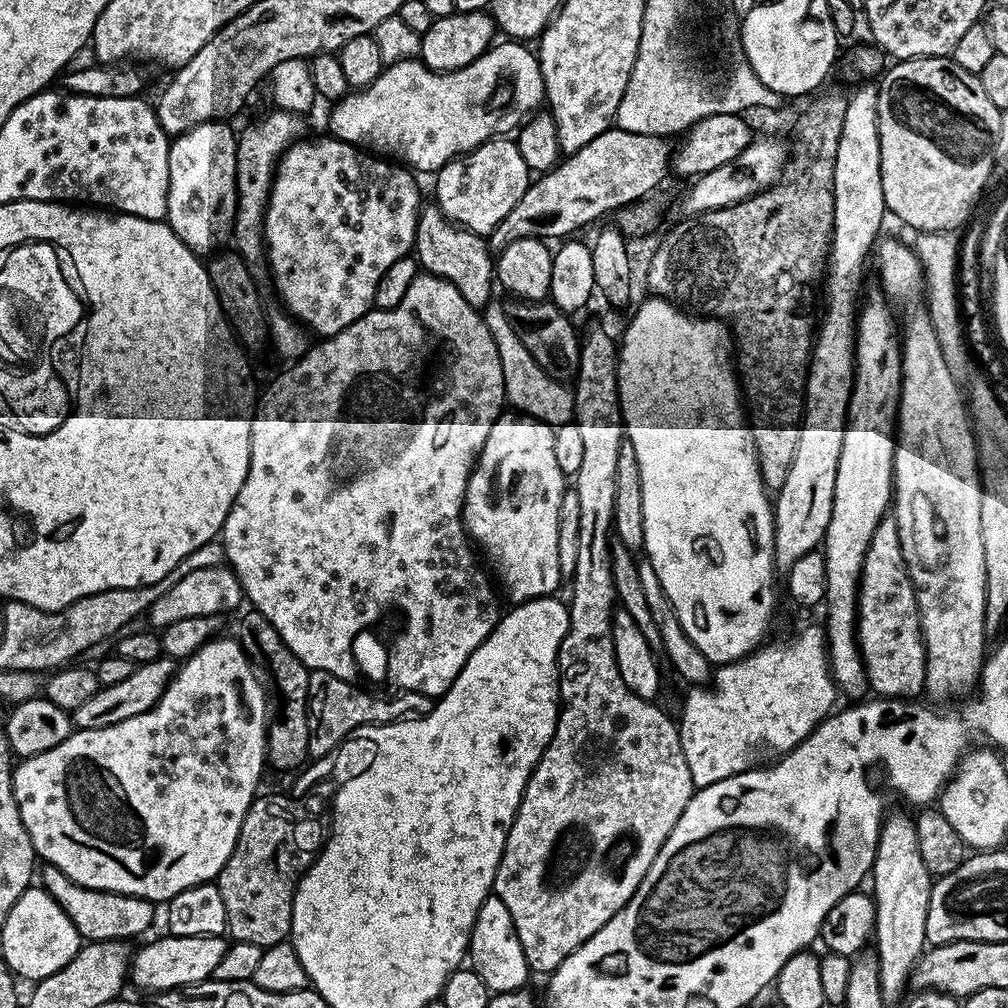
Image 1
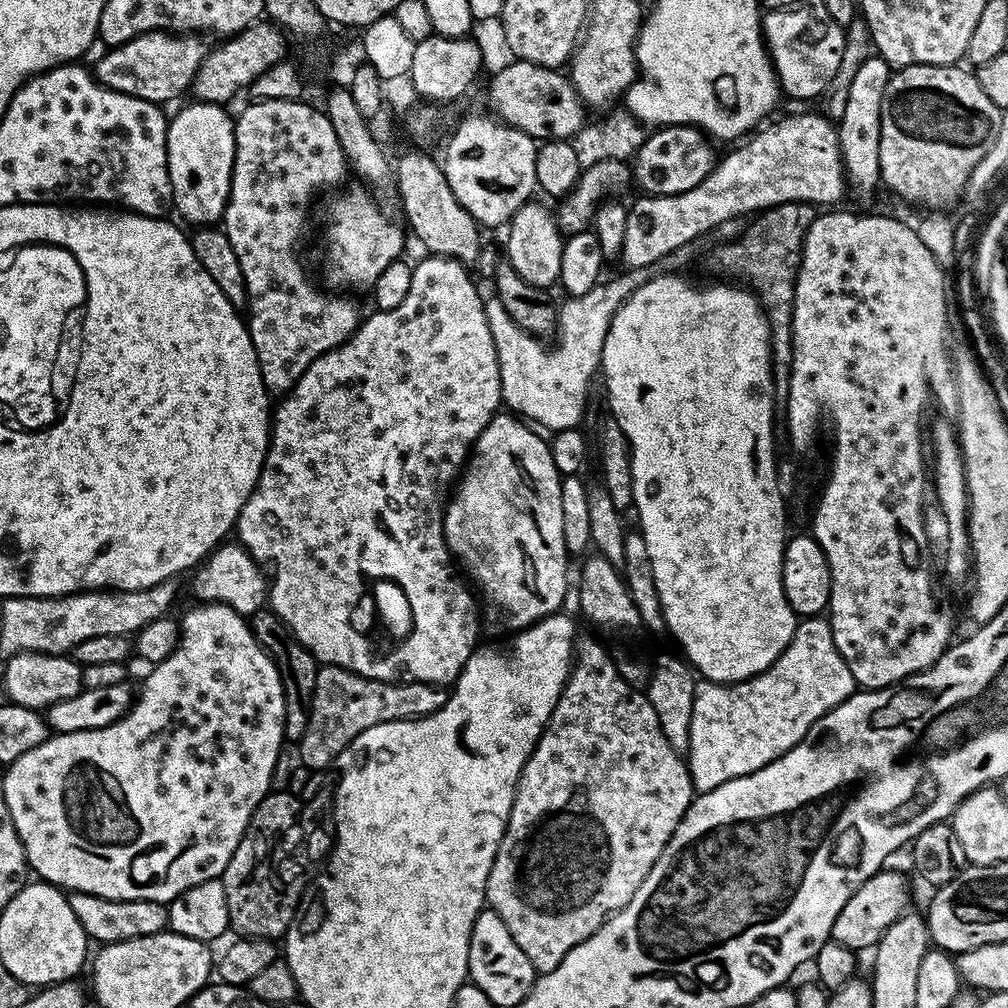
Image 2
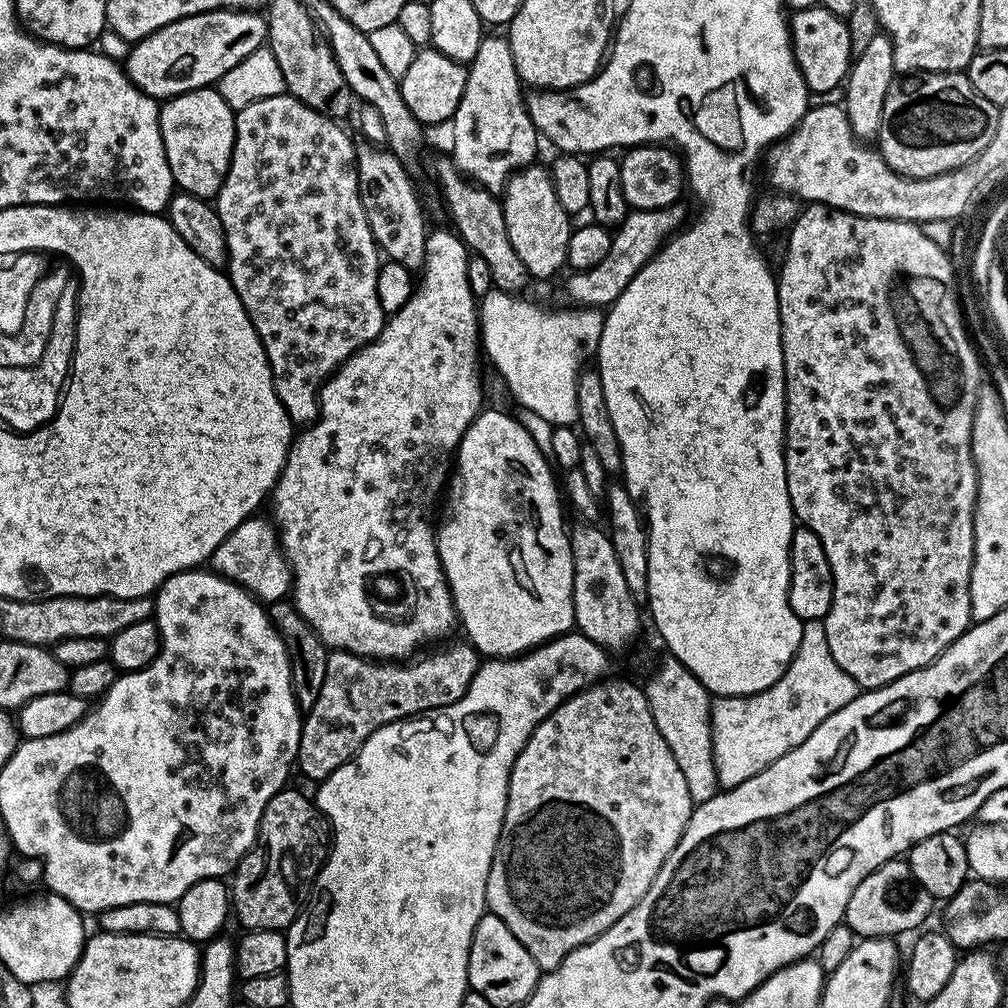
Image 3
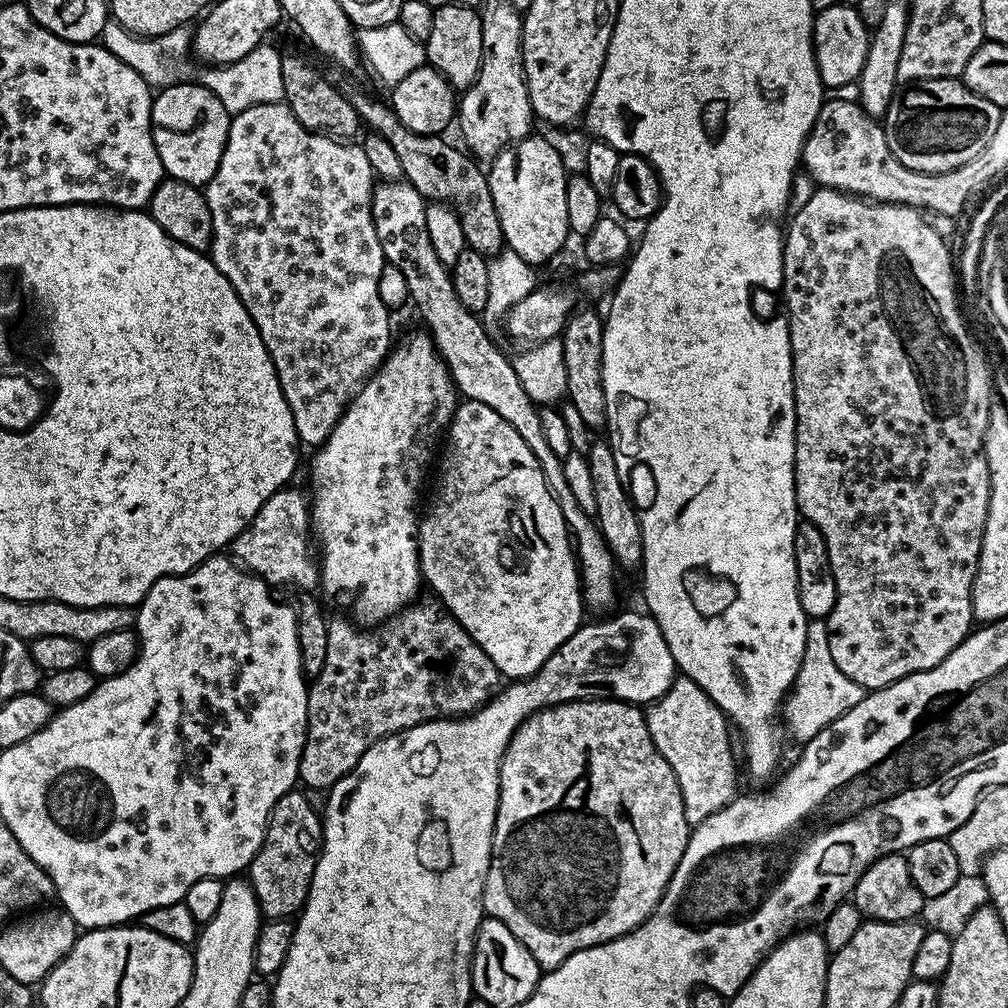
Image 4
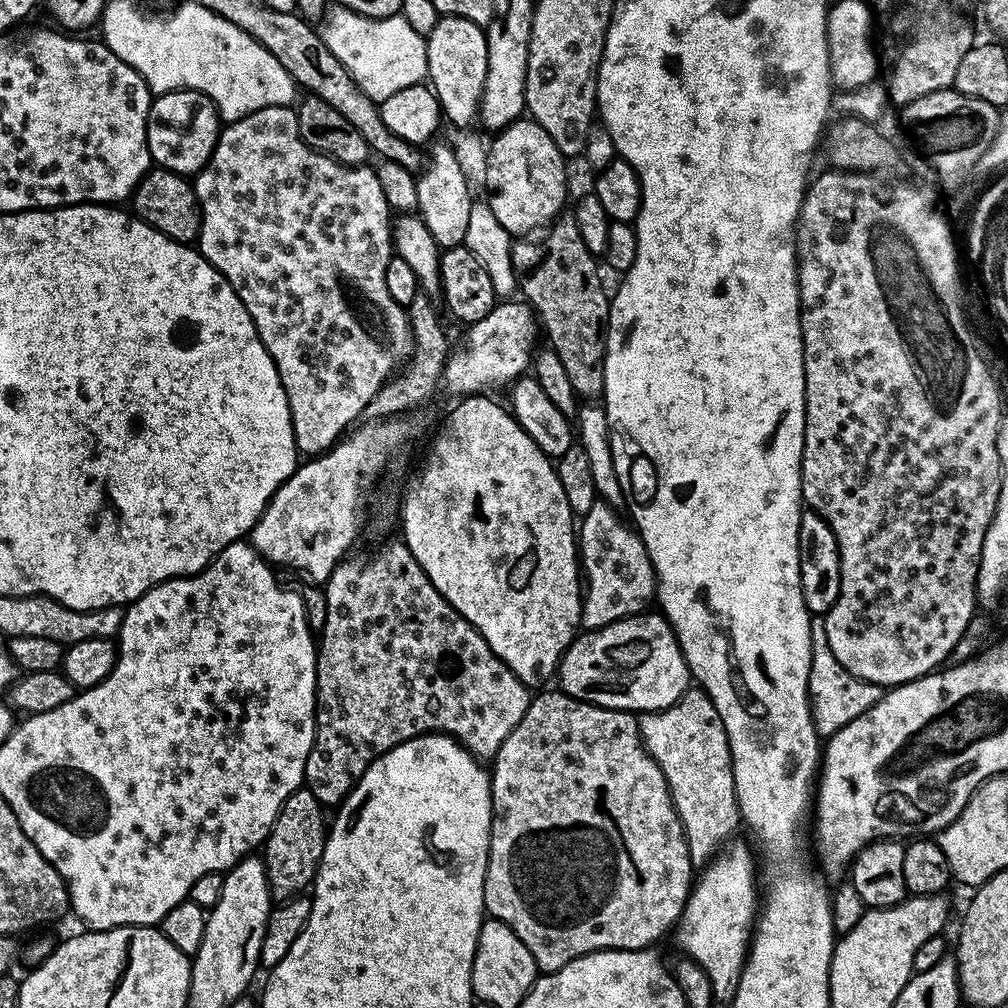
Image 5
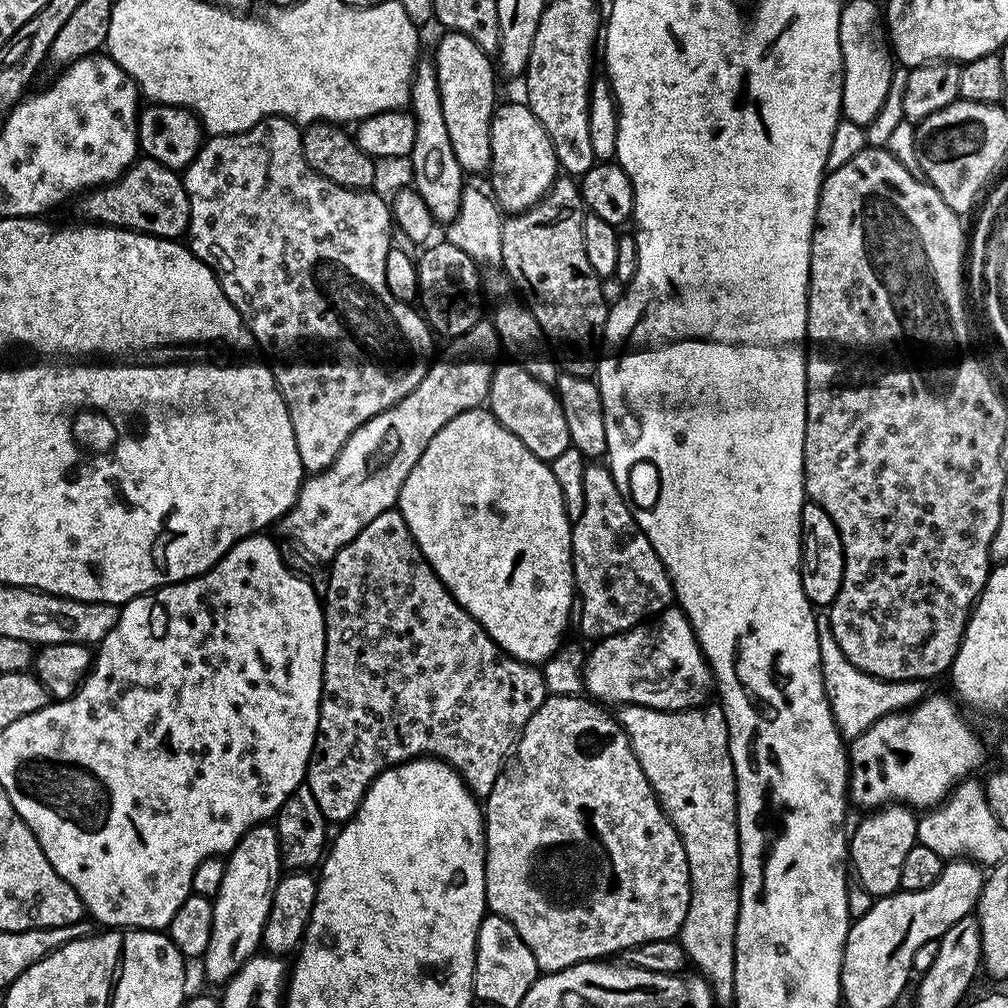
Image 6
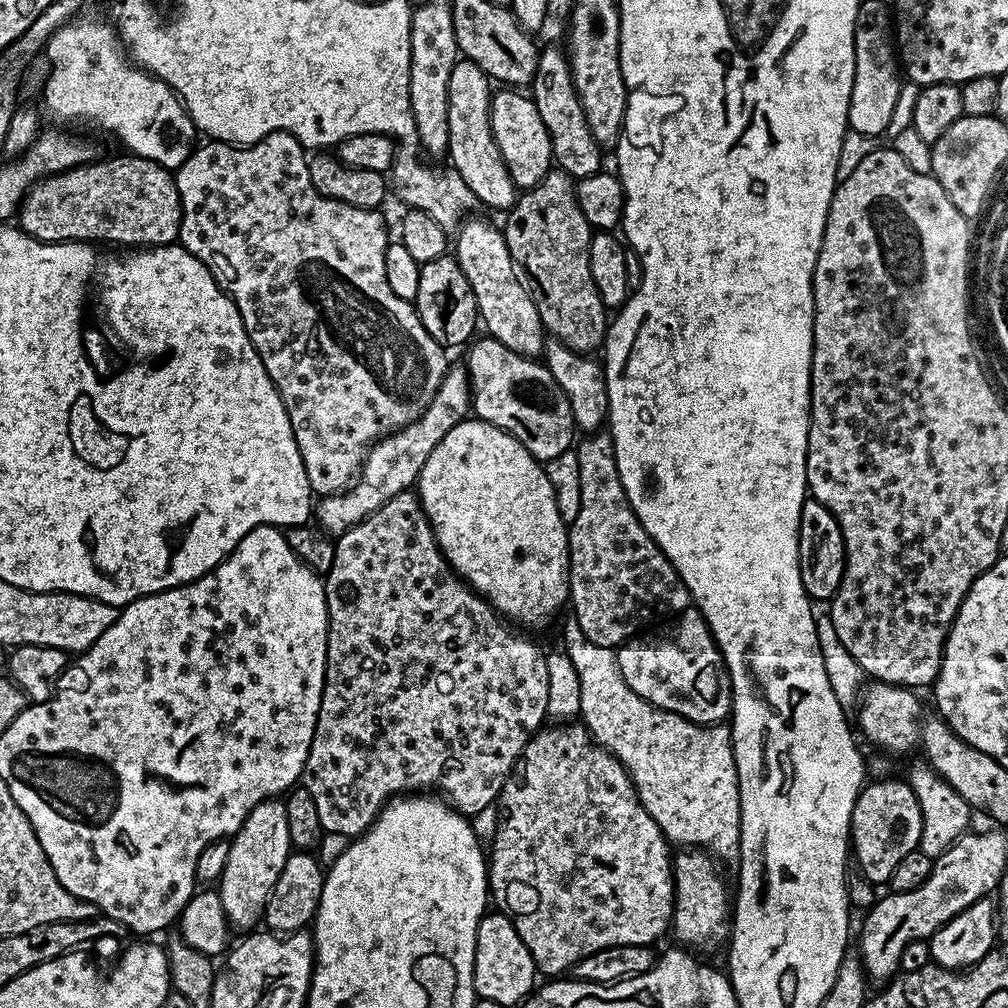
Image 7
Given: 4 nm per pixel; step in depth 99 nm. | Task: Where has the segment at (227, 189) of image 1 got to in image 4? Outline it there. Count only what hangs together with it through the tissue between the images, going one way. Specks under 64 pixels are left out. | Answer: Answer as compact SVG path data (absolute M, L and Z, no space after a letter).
M173 82L157 91L152 101L152 137L162 158L165 173L173 180L207 186L222 162L228 131L232 125L230 114L209 88L199 83Z

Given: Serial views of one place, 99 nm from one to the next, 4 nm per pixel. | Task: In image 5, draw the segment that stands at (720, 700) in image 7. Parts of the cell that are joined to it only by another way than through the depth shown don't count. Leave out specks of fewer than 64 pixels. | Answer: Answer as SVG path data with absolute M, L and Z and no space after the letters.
M648 615L627 616L618 622L610 622L610 626L602 626L577 635L560 660L559 691L565 692L576 700L585 700L588 704L597 704L603 708L620 708L623 712L633 714L660 712L663 708L678 703L690 687L688 663L682 654L674 630L663 615Z

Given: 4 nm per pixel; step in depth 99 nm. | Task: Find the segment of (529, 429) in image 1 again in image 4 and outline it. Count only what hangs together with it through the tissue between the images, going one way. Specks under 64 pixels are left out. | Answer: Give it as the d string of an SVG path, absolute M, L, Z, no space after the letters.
M465 399L457 403L456 413L452 415L452 423L446 429L446 441L448 440L448 453L444 456L444 461L440 464L440 477L436 480L436 489L432 492L432 501L428 504L428 513L421 515L418 520L418 550L420 551L420 575L423 583L433 588L435 595L441 604L448 609L451 616L460 623L486 650L490 662L500 671L501 677L509 681L525 680L532 676L566 642L566 638L573 636L582 626L586 607L581 591L581 574L578 567L577 555L574 551L573 541L570 539L567 522L563 520L562 512L558 508L550 490L546 486L546 478L543 477L542 466L538 458L530 450L530 446L522 440L522 434L514 430L505 418L496 414L489 406L484 406L482 402Z

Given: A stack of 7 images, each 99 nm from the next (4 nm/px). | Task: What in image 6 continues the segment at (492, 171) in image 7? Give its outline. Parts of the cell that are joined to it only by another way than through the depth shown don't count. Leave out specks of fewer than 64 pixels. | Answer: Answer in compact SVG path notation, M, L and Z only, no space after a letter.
M451 30L443 35L436 44L434 63L438 74L438 90L442 94L442 114L446 118L446 131L450 133L450 146L454 146L454 158L458 158L465 173L487 173L492 167L490 134L492 118L498 107L498 72L493 57L482 51L474 38Z

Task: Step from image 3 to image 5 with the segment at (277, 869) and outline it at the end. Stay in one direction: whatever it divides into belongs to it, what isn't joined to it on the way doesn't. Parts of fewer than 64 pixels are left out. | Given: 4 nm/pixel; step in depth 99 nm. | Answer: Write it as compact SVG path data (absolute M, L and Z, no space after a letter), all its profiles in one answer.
M306 786L297 788L280 807L280 816L262 845L268 887L277 901L283 902L301 895L315 881L326 839L324 812L325 809L318 802L318 798L314 798L314 794Z

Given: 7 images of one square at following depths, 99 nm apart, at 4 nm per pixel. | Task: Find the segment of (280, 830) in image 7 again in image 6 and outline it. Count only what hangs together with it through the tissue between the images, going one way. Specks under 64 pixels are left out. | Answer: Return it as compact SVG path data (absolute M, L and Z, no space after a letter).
M271 823L255 824L251 830L237 842L236 847L226 856L226 874L222 874L222 886L216 892L212 905L212 929L210 942L202 957L204 972L217 986L227 984L228 979L238 971L252 956L257 955L264 939L266 918L270 914L272 889L282 875L280 862L280 843L275 827Z

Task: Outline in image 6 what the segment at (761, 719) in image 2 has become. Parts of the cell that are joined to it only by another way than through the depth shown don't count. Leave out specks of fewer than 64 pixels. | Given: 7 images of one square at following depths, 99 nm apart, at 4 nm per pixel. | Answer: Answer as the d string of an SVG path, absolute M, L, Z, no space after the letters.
M827 614L817 615L816 629L826 698L832 716L836 719L836 727L845 741L851 742L866 734L866 730L870 730L870 726L874 726L874 722L878 722L883 716L911 709L933 691L931 679L880 680L877 676L858 670L858 666L854 666L854 662L850 662L850 658L842 654L842 646L838 646L834 638L832 623Z

